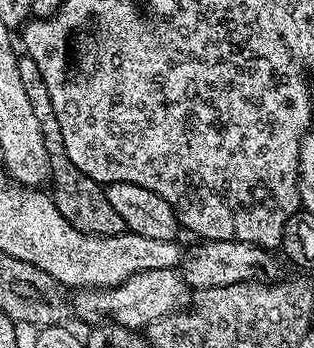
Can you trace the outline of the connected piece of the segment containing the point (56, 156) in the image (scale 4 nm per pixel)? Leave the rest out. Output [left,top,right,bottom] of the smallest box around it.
[16,56,126,238]

